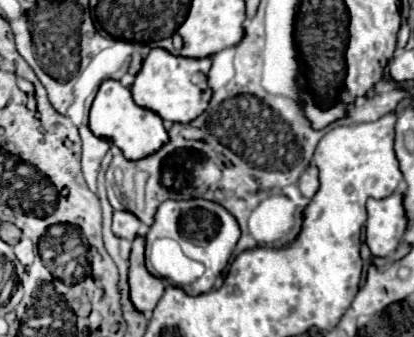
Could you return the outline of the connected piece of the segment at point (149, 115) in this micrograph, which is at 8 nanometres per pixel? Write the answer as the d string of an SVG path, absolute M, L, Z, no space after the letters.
M105 80L101 84L91 106L89 128L95 136L105 138L111 144L119 146L125 158L129 160L139 160L143 156L149 156L167 142L167 130L163 126L163 120L155 112L137 106L131 98L131 90L117 80Z

